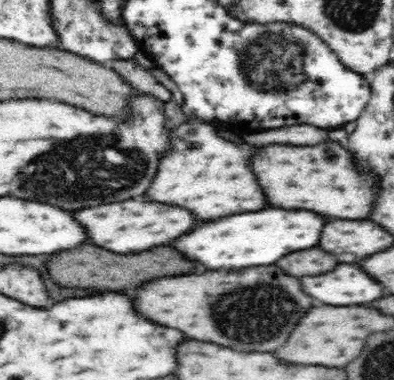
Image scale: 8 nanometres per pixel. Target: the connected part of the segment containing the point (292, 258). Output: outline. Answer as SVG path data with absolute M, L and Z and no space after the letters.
M303 249L289 253L285 259L277 261L277 265L285 273L299 277L299 275L319 275L323 271L331 271L331 267L337 265L337 259L321 249Z

